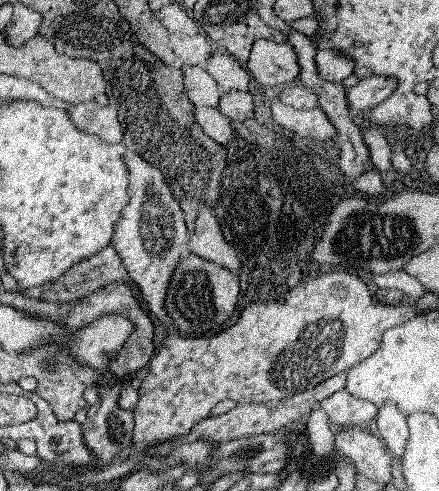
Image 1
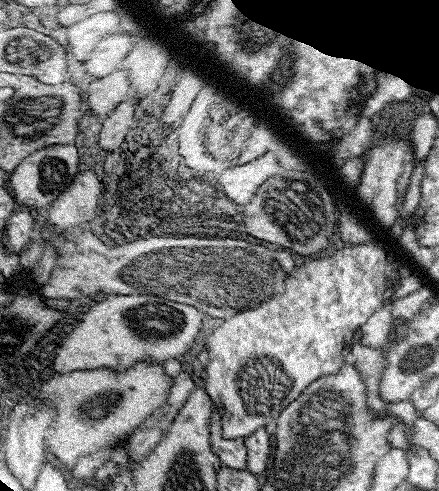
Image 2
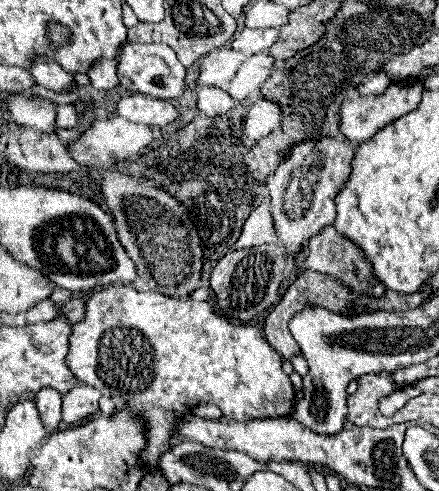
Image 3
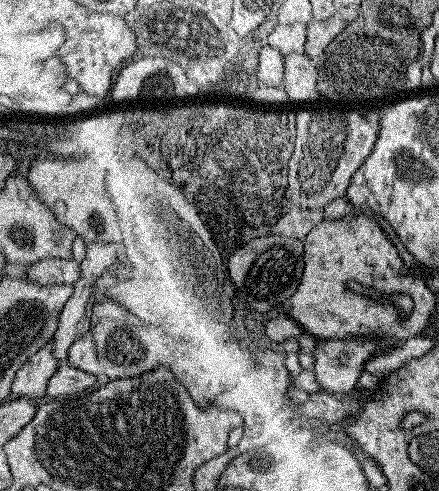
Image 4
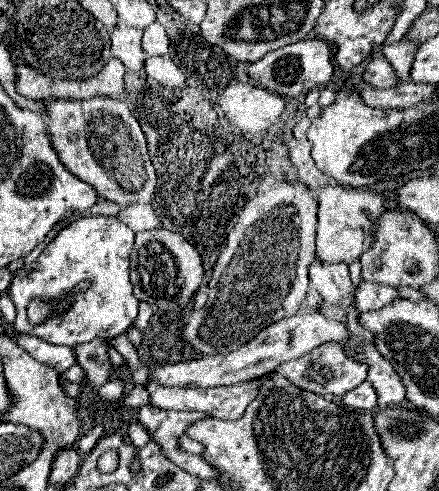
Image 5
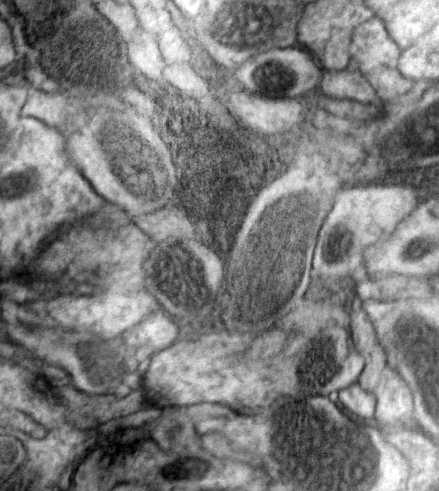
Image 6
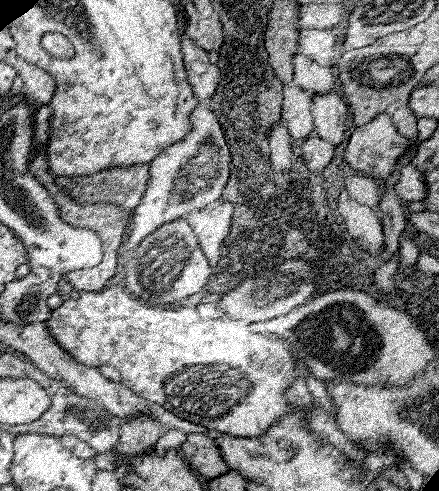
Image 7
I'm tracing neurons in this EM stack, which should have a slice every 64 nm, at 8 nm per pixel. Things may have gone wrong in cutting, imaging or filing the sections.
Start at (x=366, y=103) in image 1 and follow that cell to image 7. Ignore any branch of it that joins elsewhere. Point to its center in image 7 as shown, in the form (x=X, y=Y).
(x=433, y=226)

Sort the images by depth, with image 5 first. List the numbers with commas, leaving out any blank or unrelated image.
5, 4, 6, 2, 3, 7, 1

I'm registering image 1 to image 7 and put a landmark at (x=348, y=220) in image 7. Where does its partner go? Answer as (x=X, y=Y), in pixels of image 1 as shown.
(x=294, y=131)

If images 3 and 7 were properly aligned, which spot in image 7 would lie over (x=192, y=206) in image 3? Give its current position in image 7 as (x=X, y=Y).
(x=279, y=246)

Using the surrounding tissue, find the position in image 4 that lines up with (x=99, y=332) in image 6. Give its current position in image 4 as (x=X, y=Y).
(x=334, y=328)

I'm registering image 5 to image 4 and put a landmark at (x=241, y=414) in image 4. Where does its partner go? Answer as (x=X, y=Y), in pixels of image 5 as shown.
(x=192, y=429)

